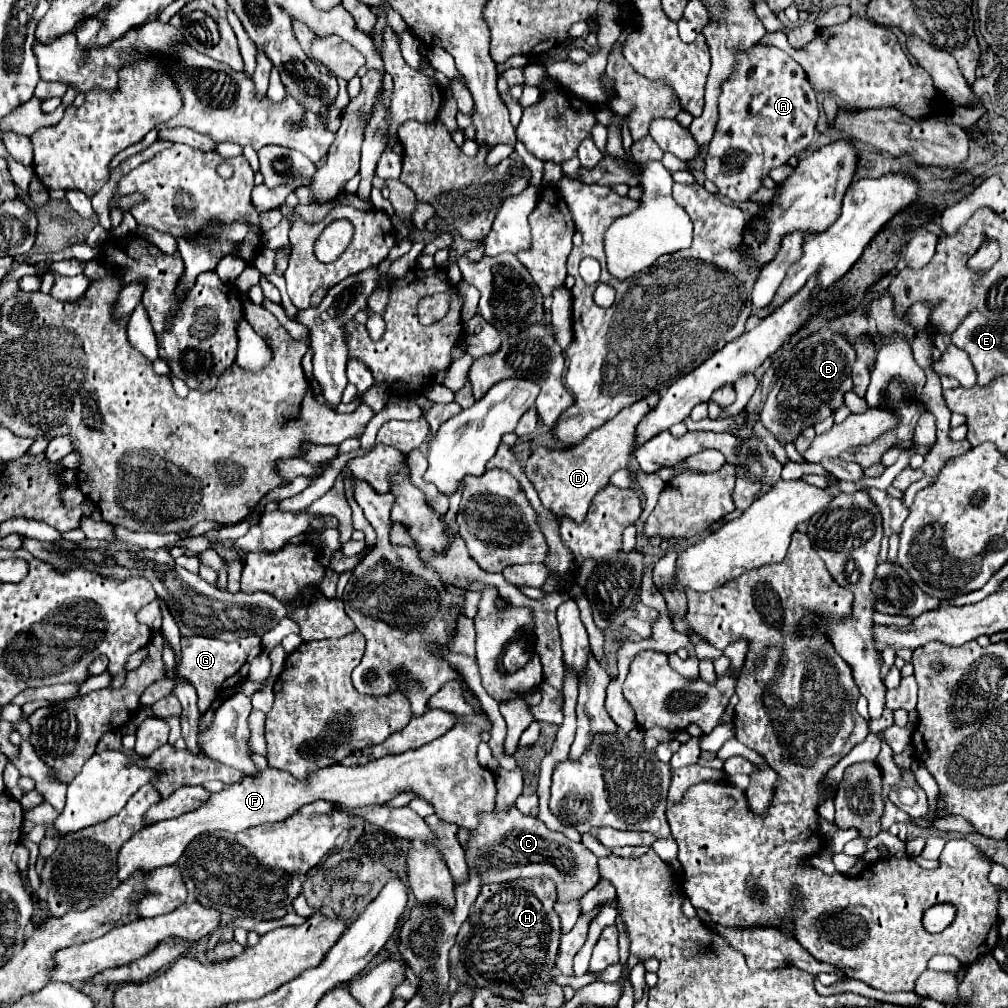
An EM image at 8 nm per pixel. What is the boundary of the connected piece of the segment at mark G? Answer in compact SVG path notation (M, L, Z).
M248 635L238 641L220 641L212 637L182 637L182 663L178 667L180 675L188 677L198 691L198 711L204 713L220 691L226 687L236 687L246 679L246 667L252 659L260 655L260 637Z

